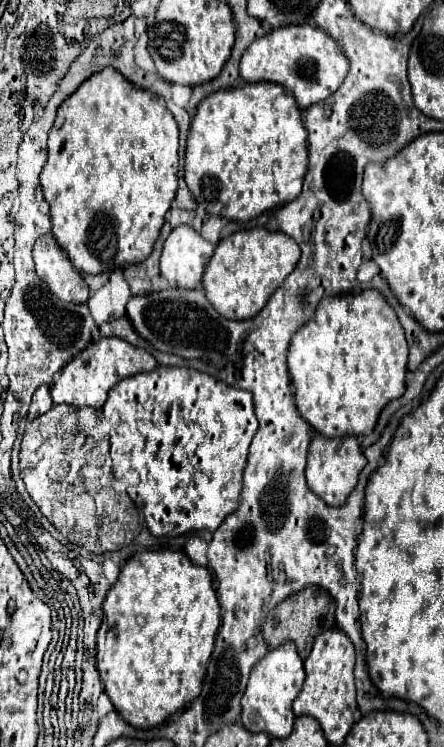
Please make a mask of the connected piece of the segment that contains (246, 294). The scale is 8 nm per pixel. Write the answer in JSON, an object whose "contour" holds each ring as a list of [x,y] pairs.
{"contour":[[[252,228],[234,232],[218,242],[214,256],[206,264],[202,276],[206,298],[214,306],[214,310],[224,318],[248,320],[264,308],[274,290],[296,268],[298,260],[300,260],[298,244],[294,242],[294,238],[286,236],[280,230],[270,232],[266,228]]]}

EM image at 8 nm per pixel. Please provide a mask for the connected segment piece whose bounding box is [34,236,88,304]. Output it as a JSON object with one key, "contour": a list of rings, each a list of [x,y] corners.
{"contour":[[[40,238],[34,246],[34,262],[38,276],[48,284],[52,294],[64,302],[86,304],[88,286],[80,272],[70,264],[54,238]]]}

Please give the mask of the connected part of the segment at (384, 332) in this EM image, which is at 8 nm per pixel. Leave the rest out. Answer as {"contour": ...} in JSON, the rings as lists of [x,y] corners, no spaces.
{"contour":[[[362,290],[356,294],[340,294],[324,298],[316,314],[290,340],[288,370],[294,384],[294,398],[300,416],[312,428],[328,438],[354,434],[366,436],[374,430],[382,408],[404,394],[408,346],[396,312],[378,290]]]}

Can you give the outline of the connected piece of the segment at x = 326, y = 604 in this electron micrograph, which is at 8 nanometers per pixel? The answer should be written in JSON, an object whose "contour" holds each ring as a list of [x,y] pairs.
{"contour":[[[306,586],[304,590],[296,592],[296,594],[290,594],[286,600],[282,600],[276,608],[270,610],[270,614],[266,616],[266,622],[262,626],[262,636],[266,640],[266,644],[270,648],[276,648],[280,644],[284,644],[286,640],[294,642],[296,648],[298,648],[298,654],[302,660],[306,660],[306,656],[310,654],[312,650],[312,642],[314,638],[324,632],[324,630],[330,630],[336,626],[336,602],[334,598],[328,594],[328,590],[324,590],[322,586]]]}

